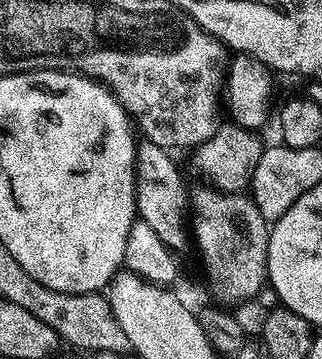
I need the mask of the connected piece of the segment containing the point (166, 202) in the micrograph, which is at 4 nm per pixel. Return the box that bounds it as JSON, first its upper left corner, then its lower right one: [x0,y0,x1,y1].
[135,141,189,252]

